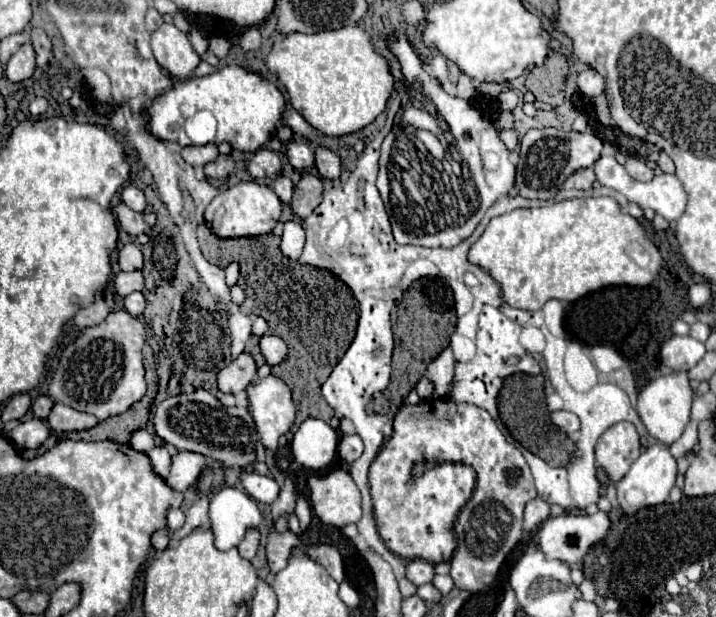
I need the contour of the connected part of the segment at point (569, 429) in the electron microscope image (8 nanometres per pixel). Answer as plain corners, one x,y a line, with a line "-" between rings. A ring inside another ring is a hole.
560,410
560,412
552,412
552,422
564,430
566,434
574,434
576,430
580,430
580,420
576,414
572,412
566,412
566,410

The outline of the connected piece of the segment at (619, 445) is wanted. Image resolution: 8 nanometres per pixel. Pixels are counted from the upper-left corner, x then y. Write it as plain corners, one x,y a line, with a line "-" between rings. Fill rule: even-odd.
618,422
610,426
596,442
596,462
606,470
606,474
618,482
630,468
630,464
640,456
640,440
634,424

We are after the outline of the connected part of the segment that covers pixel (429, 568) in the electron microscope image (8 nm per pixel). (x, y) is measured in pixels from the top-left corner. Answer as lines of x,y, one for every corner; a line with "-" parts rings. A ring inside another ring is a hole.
408,562
406,566
406,578
414,584
414,586
422,586
422,584
430,584
434,578
434,564
430,562

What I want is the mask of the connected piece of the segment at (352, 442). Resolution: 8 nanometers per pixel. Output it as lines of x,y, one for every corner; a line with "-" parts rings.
356,434
342,436
340,446
338,446
338,456
340,456
340,460
344,464
350,464
350,462
354,462
362,454
362,450
364,450
364,446
362,446
360,436
356,436

